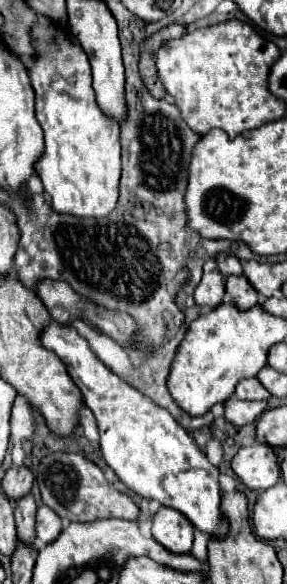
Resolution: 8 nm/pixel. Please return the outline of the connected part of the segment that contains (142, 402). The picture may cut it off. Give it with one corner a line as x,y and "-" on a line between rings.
51,323
41,335
43,347
55,351
65,363
73,383
81,389
85,405
93,411
101,435
101,453
115,475
135,493
157,499
165,507
181,511
195,527
211,537
223,537
229,523
219,511
219,469
209,463
193,437
157,403
117,377
93,353
89,341
71,325

